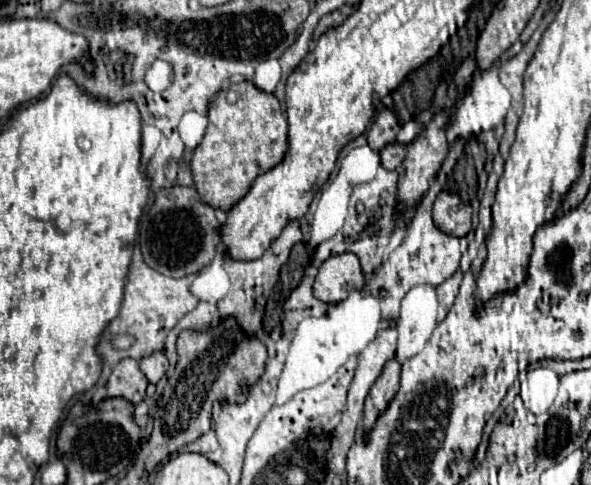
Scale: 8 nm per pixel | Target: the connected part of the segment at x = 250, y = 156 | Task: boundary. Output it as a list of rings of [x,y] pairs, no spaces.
[[[249,81],[225,87],[209,105],[209,127],[191,161],[191,173],[203,203],[229,211],[251,189],[253,181],[285,159],[289,149],[287,119],[275,95],[259,91]]]

